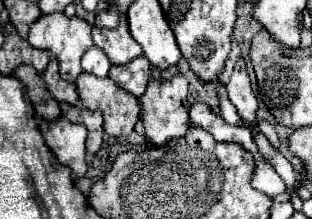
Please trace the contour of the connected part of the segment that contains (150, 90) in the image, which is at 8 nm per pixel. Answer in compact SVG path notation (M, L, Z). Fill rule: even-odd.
M177 74L171 80L149 80L145 94L139 98L141 122L145 136L153 146L165 146L173 138L183 138L189 130L189 102L187 102L187 78Z

